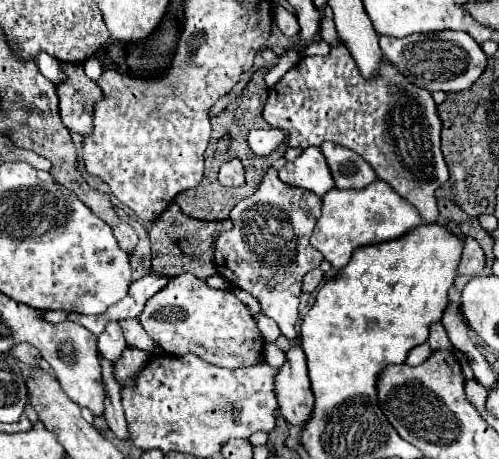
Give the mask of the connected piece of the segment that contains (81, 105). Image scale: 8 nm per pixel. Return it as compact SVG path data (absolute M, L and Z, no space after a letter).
M60 62L62 70L66 70L66 82L60 82L56 86L58 98L60 98L60 118L66 124L68 130L78 132L78 134L88 134L92 128L92 106L102 98L102 90L98 88L96 82L92 82L86 74L84 74L84 66L80 62Z

